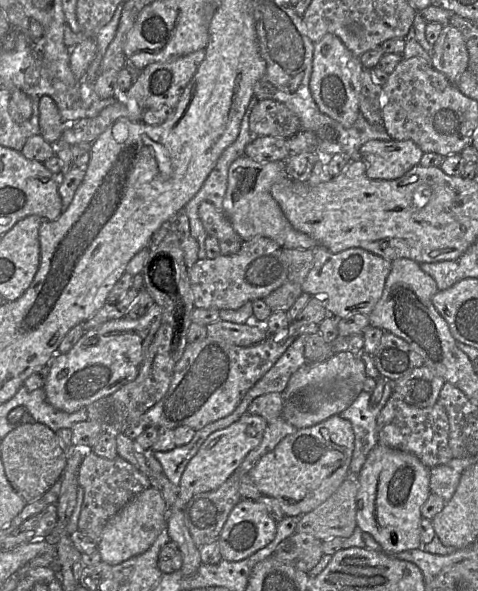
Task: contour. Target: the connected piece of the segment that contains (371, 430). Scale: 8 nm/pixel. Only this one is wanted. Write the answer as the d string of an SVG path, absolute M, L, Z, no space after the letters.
M386 381L382 398L376 405L371 405L371 394L363 390L347 409L338 414L351 423L355 436L348 479L357 479L369 452L378 444L377 417L393 393L393 383Z

